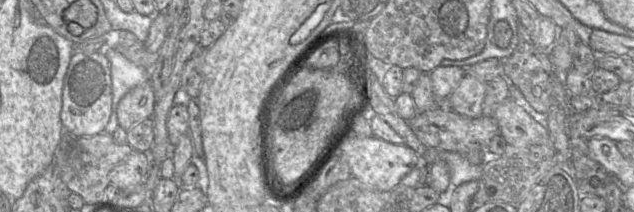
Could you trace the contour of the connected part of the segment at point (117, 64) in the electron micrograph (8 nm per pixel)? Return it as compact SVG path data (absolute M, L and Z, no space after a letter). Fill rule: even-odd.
M107 47L105 56L111 66L112 112L104 132L112 135L119 127L117 119L119 101L134 87L150 82L150 71L129 61L115 47Z

